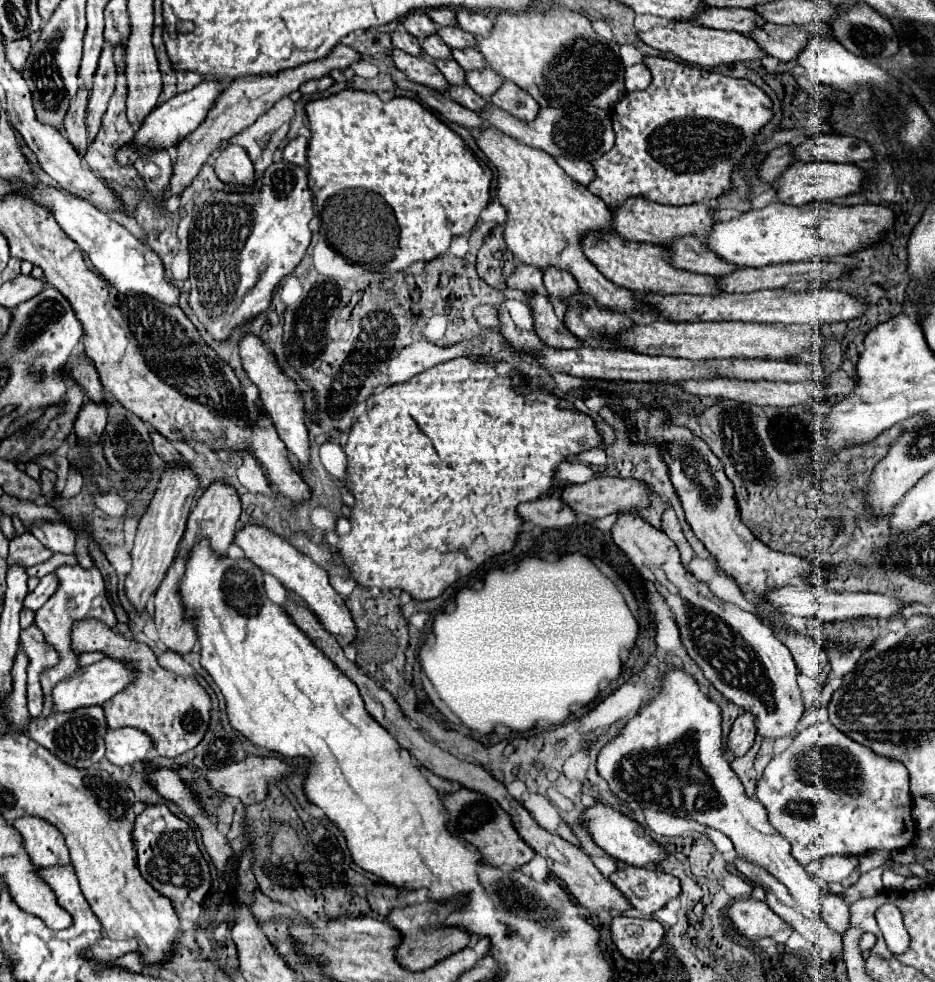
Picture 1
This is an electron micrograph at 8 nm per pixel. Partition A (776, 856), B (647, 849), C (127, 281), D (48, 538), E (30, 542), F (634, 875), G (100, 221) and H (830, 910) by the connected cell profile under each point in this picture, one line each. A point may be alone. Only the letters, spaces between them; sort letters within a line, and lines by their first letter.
A
B
C G
D
E
F
H

